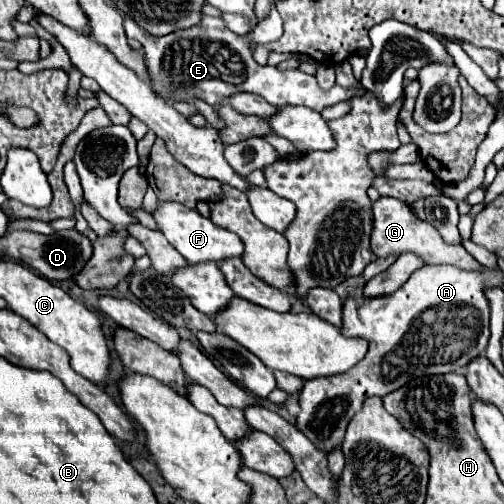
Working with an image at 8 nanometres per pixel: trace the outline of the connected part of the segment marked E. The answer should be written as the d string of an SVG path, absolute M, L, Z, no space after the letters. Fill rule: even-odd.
M274 1L270 17L244 37L232 33L222 19L206 15L200 21L200 25L164 37L148 35L132 21L132 17L124 19L124 27L126 27L126 37L136 39L144 47L144 63L152 79L152 91L156 91L156 95L160 95L162 99L168 99L168 103L174 101L192 103L194 99L202 99L212 107L220 107L228 97L244 91L264 97L270 105L278 107L304 105L314 111L322 111L340 101L348 101L366 93L364 87L344 89L340 85L334 85L330 91L324 91L316 83L316 77L306 75L302 71L282 71L278 67L258 65L252 59L251 45L270 43L283 34L283 21L274 9Z

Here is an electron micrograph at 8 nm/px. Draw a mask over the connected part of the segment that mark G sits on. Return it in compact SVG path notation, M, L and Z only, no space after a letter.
M380 197L372 204L373 231L371 233L371 250L376 257L386 257L386 255L402 255L402 253L416 253L420 255L428 265L456 265L460 269L480 269L482 265L472 259L470 253L462 245L448 245L440 239L440 233L430 225L418 219L410 207L398 199L392 197Z

